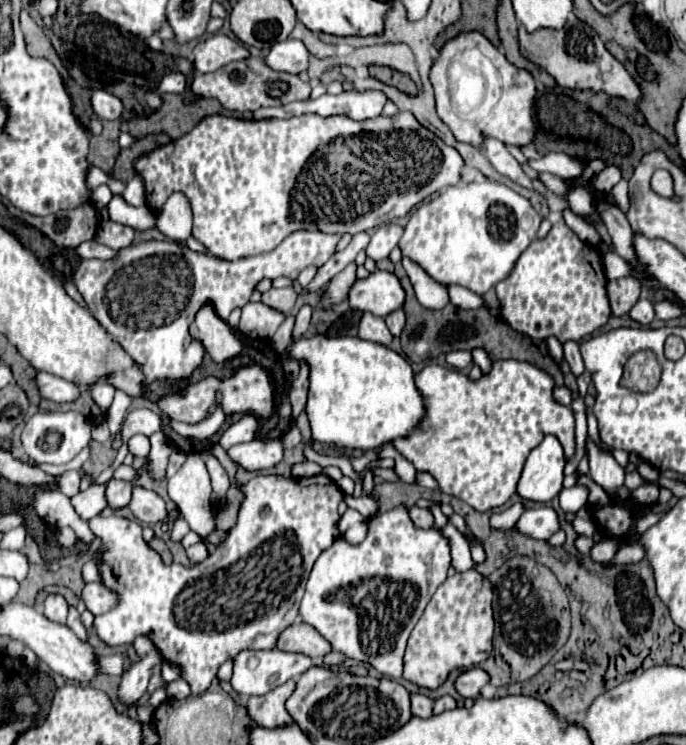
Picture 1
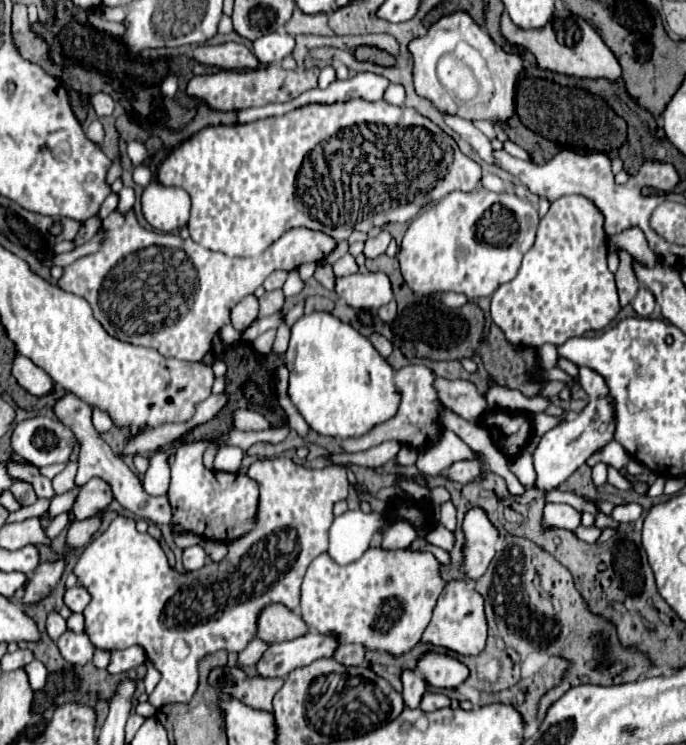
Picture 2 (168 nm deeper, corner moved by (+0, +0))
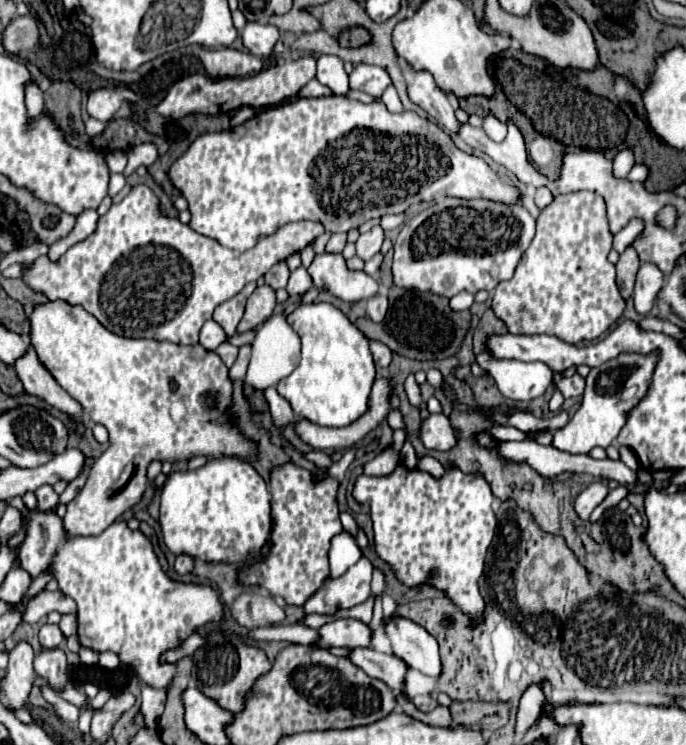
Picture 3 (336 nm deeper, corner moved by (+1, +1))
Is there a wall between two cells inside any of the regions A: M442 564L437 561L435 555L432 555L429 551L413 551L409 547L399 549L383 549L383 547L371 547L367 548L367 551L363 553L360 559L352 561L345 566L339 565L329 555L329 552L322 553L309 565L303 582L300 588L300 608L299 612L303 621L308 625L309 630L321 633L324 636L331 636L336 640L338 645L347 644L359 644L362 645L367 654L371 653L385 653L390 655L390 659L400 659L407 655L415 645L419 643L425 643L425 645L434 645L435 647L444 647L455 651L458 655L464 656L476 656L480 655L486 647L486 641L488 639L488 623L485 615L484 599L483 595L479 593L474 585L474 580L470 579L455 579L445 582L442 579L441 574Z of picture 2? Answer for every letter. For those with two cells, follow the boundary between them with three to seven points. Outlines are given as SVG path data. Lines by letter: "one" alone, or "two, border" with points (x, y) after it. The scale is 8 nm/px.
A: two, border (446, 582), (436, 598), (431, 616), (421, 633), (421, 639)

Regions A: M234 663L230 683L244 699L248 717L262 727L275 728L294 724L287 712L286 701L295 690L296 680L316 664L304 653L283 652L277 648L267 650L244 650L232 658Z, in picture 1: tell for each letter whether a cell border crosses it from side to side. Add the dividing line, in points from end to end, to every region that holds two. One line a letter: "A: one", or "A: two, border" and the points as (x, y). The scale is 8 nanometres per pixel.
A: two, border (295, 680), (291, 678), (263, 694), (245, 698)

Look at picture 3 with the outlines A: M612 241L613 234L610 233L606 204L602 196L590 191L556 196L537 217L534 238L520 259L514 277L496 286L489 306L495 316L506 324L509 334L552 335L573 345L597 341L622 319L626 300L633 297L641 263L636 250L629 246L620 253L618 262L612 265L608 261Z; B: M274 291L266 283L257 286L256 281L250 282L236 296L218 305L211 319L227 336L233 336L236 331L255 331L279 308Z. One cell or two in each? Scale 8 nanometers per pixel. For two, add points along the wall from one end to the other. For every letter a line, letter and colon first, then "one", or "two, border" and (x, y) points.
A: two, border (615, 265), (615, 281), (618, 291), (625, 301)
B: two, border (257, 286), (245, 301), (241, 317), (237, 323), (237, 330)

